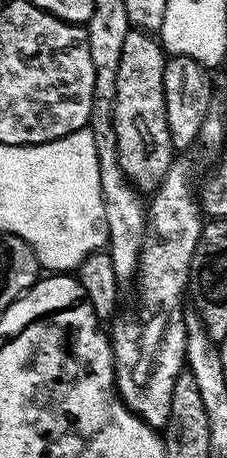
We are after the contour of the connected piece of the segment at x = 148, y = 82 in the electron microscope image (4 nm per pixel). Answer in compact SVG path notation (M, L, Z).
M131 30L128 38L124 38L124 47L120 50L120 70L116 70L116 102L114 103L114 125L116 126L116 150L120 154L120 166L124 170L124 174L135 188L143 194L153 193L154 189L160 186L160 182L164 182L164 174L168 174L170 163L176 158L176 149L172 146L172 134L168 130L168 114L166 113L166 103L164 102L164 70L168 56L164 51L159 37L149 32L141 30Z

